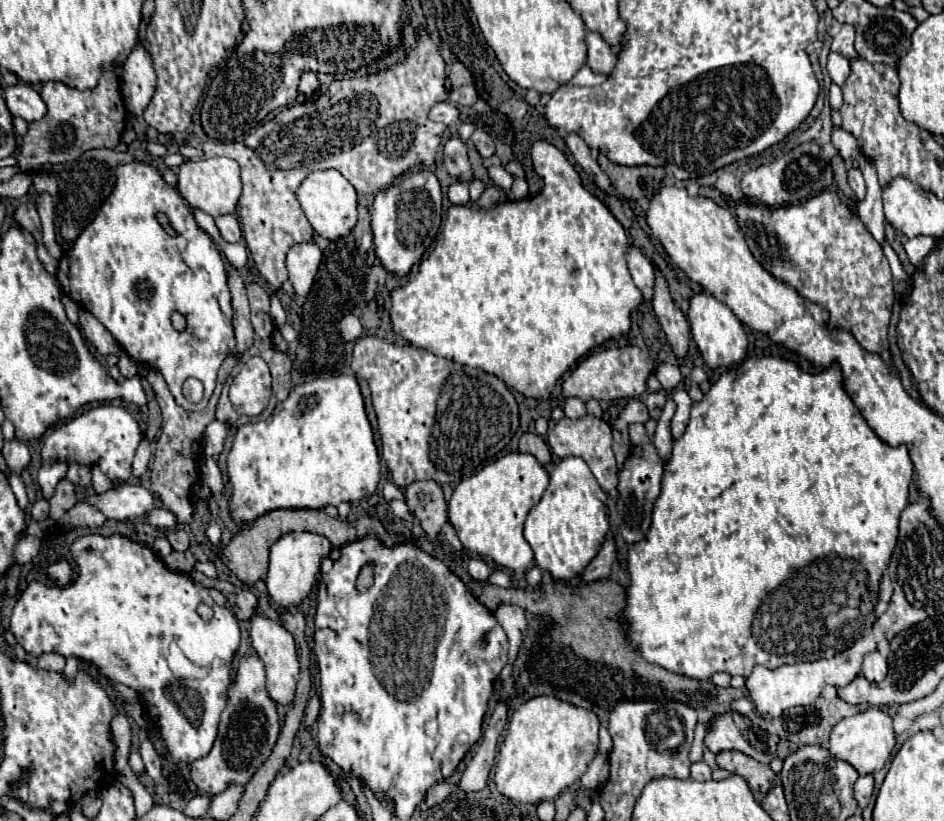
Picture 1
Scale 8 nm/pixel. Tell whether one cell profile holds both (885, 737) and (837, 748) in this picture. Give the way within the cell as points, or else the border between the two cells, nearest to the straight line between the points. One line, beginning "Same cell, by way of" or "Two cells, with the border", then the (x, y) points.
Same cell, by way of (861, 735)

